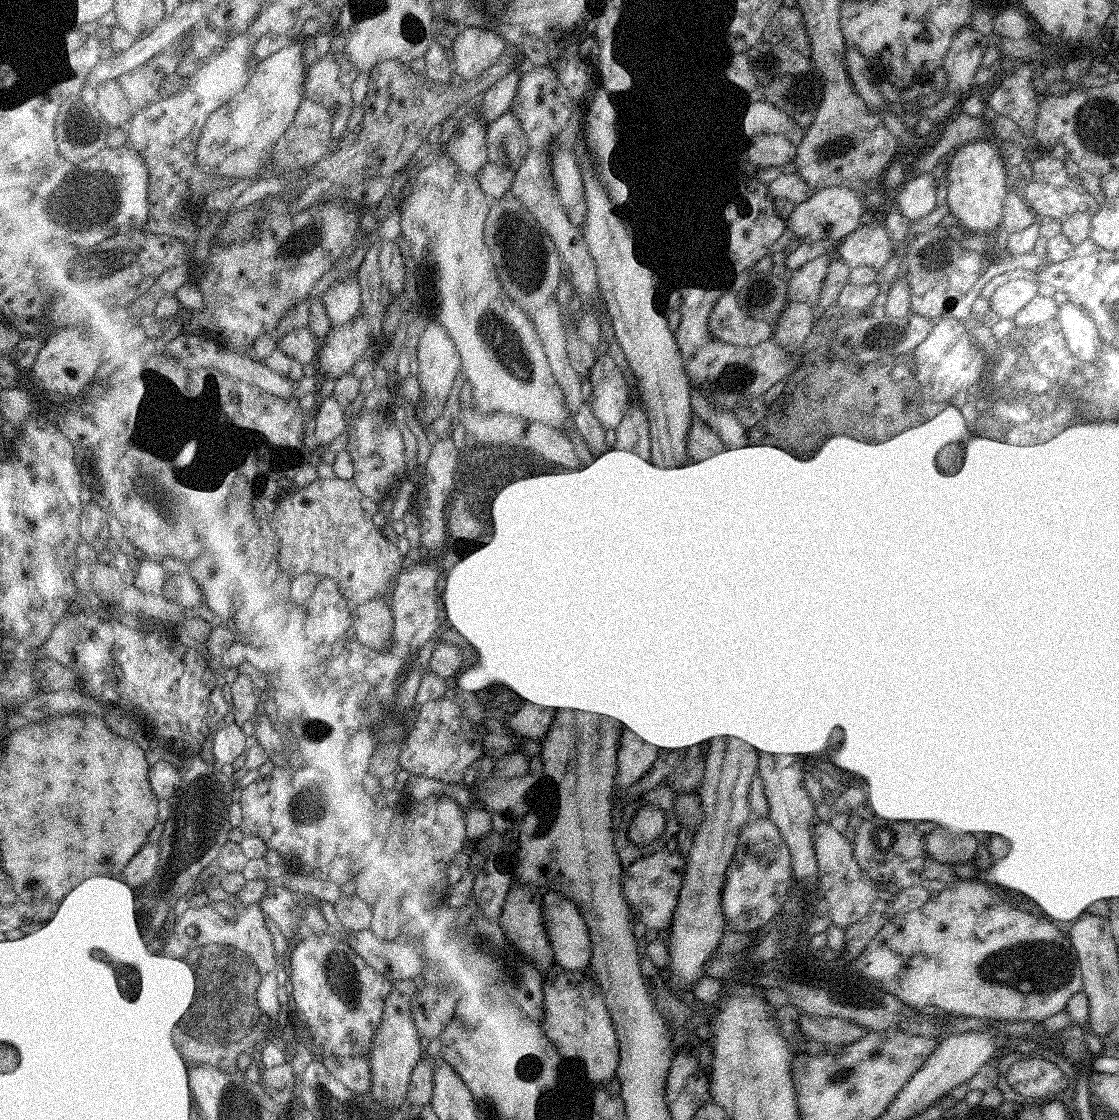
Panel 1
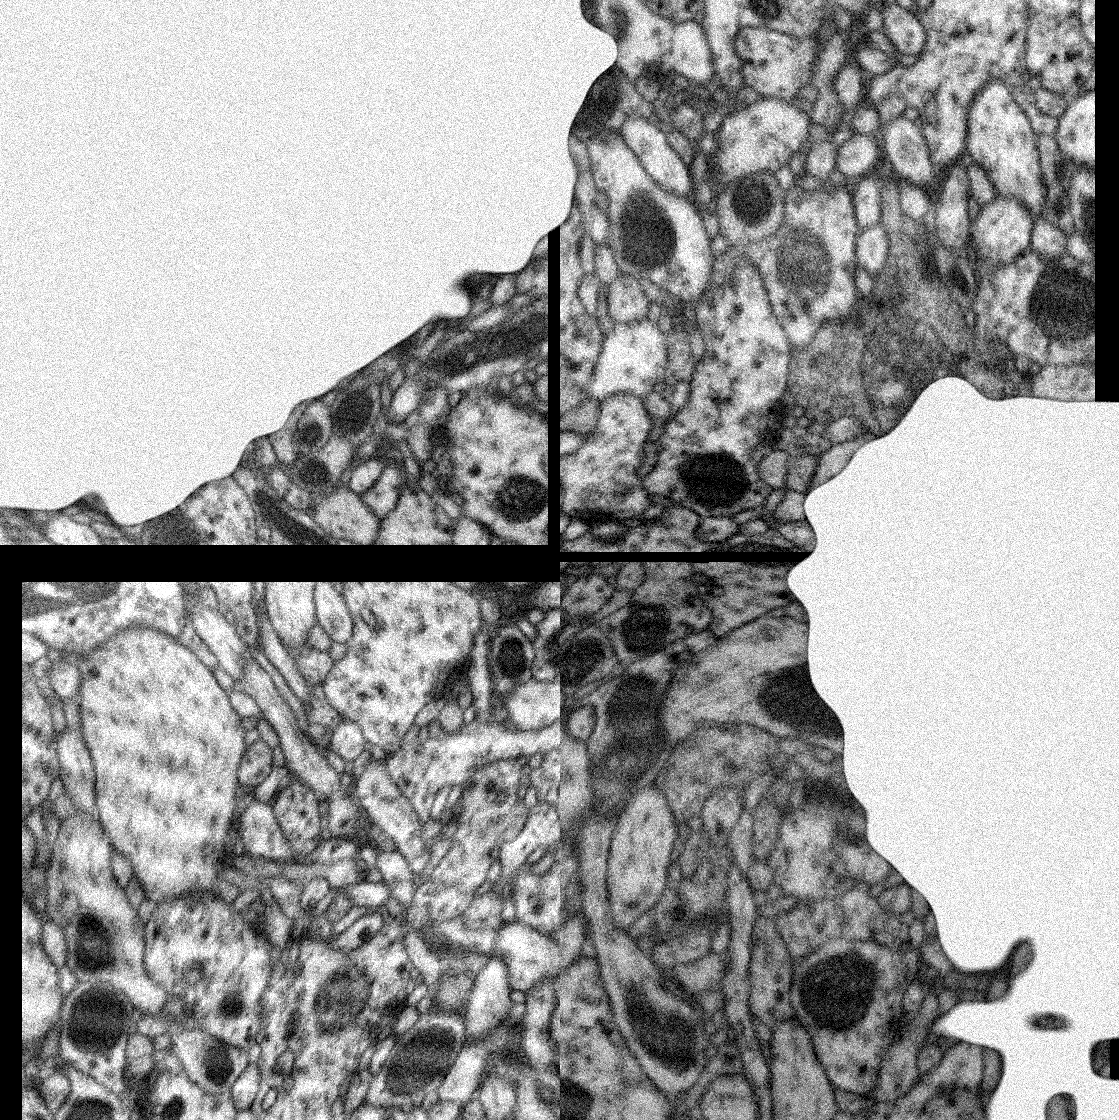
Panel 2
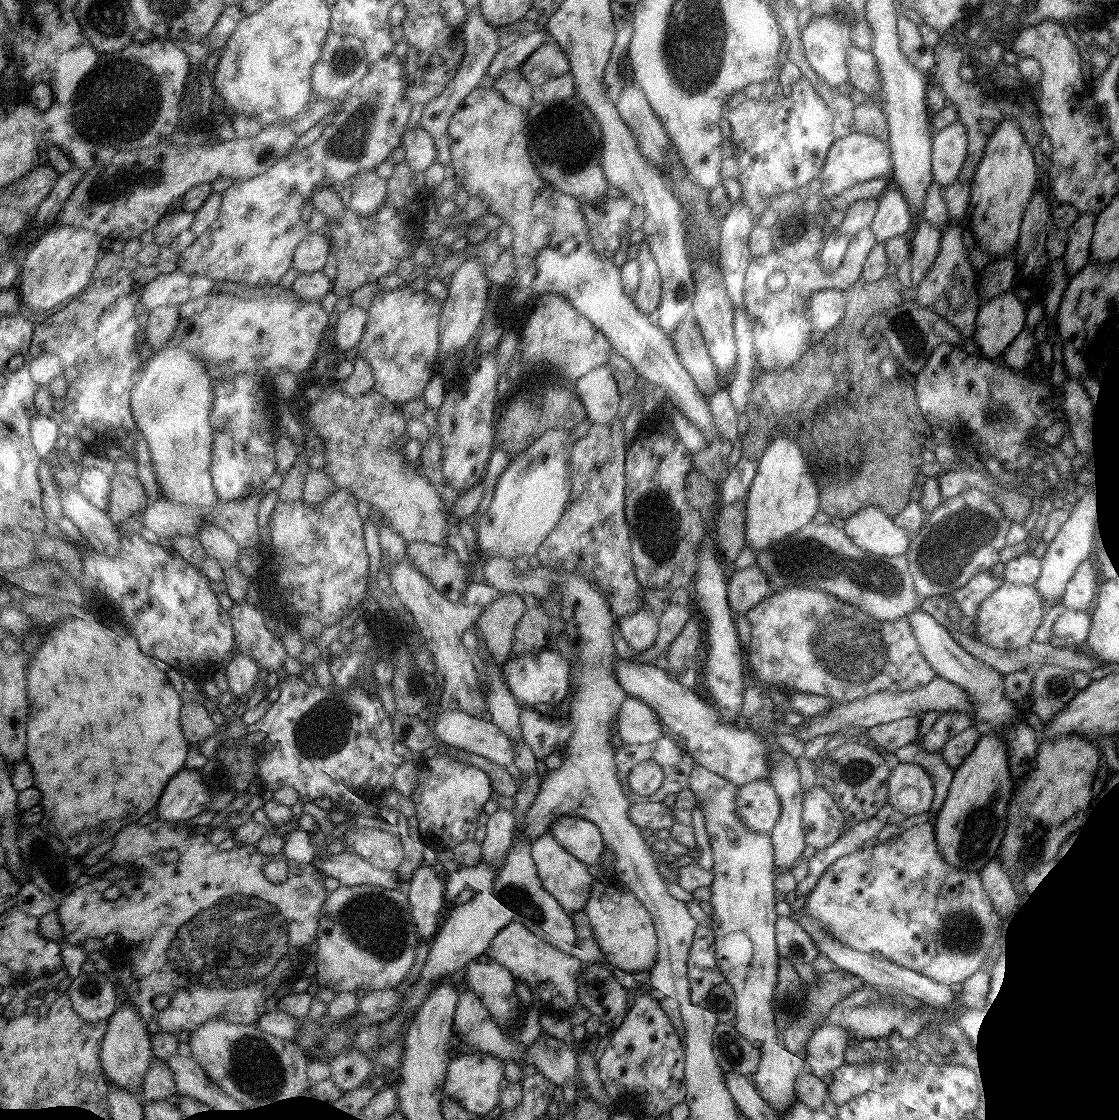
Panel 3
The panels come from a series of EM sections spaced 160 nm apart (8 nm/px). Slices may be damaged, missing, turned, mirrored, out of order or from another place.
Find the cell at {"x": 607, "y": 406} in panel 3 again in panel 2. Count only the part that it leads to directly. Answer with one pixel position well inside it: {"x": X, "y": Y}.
{"x": 632, "y": 358}

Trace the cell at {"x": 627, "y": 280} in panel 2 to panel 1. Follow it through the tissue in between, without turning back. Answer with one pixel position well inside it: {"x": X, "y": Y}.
{"x": 607, "y": 395}

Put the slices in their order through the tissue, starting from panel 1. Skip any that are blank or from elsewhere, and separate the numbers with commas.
1, 3, 2

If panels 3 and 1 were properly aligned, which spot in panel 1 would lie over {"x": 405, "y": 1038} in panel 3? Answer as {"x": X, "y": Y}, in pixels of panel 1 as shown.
{"x": 360, "y": 1111}

